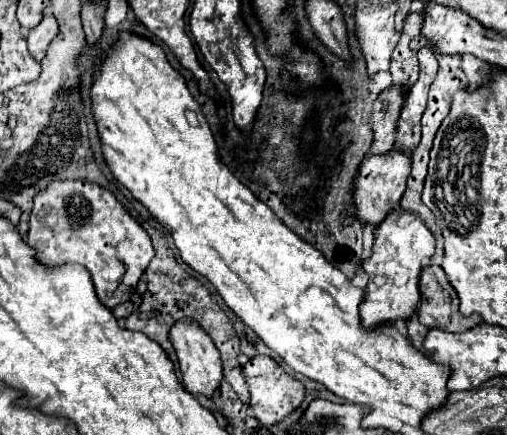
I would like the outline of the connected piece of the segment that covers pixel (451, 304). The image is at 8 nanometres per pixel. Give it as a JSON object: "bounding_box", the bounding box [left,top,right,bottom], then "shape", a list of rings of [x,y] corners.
{"bounding_box":[418,265,482,331],"shape":[[[428,265],[422,269],[420,293],[422,299],[418,305],[418,319],[426,327],[436,327],[444,331],[466,331],[482,321],[482,317],[464,317],[458,311],[456,291],[438,265]]]}

